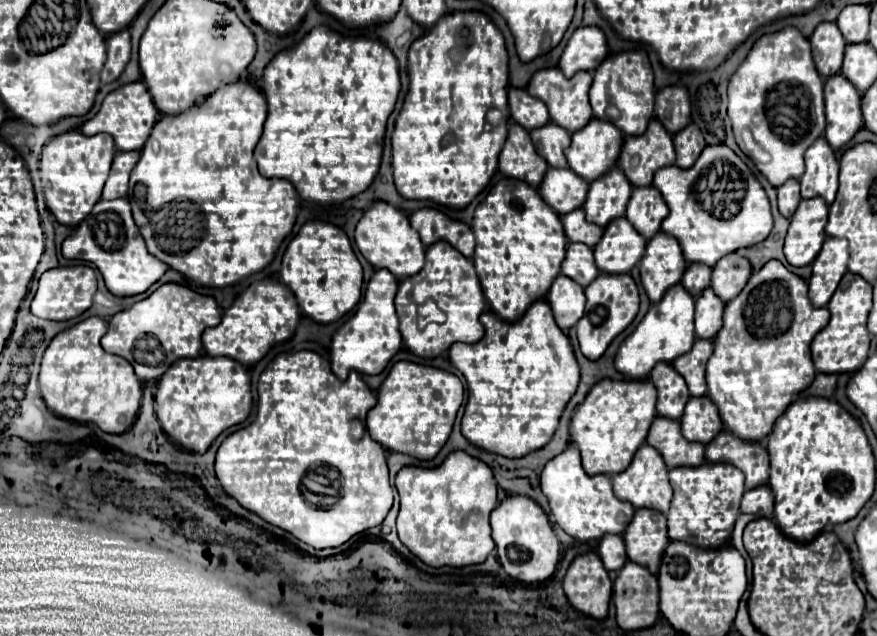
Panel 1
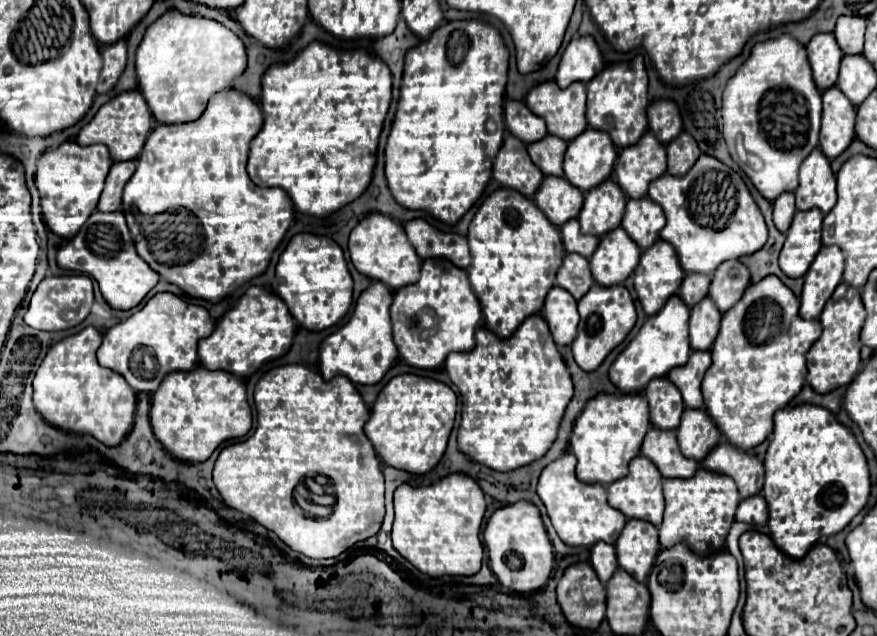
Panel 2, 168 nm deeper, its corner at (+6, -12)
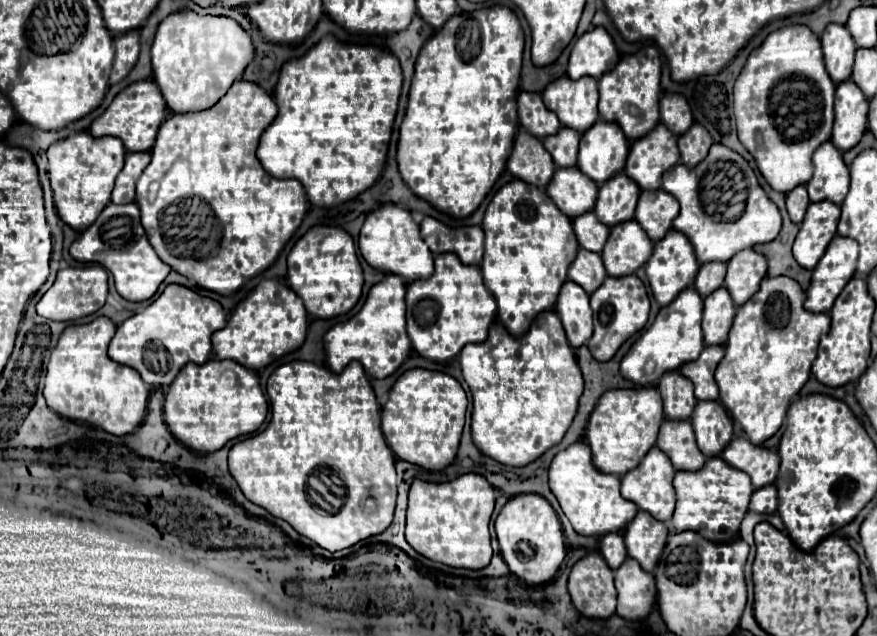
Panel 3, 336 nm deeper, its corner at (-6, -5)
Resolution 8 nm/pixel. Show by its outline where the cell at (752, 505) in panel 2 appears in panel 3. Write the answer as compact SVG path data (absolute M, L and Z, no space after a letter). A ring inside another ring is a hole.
M774 485L756 489L752 493L750 511L754 511L754 513L776 513L776 507L778 507L778 495L776 495Z

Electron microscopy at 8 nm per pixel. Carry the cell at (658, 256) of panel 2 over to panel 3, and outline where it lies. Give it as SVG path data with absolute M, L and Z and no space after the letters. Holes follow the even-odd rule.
M670 229L666 233L664 239L660 239L658 243L654 243L654 253L646 263L646 275L648 275L648 283L652 289L654 299L664 307L668 303L672 303L672 299L686 287L690 287L694 283L694 275L698 273L698 261L694 255L694 247L688 241L688 237L676 229Z

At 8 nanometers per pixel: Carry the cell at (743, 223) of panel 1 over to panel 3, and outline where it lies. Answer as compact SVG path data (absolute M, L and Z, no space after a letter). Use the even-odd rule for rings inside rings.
M714 143L710 147L708 157L698 167L688 169L686 165L678 163L670 171L666 171L666 175L662 175L662 189L668 191L670 195L674 195L678 199L678 203L680 203L680 215L674 219L674 229L688 237L694 247L698 263L710 263L710 261L726 263L738 251L754 247L758 243L770 243L780 233L780 225L782 225L780 211L768 199L768 195L760 187L760 183L758 183L758 179L756 179L756 175L754 175L754 171L750 167L744 169L744 177L746 177L746 183L748 183L748 199L746 199L746 211L742 213L742 217L736 219L736 221L724 223L724 221L714 221L710 215L706 215L699 199L700 177L706 175L714 163L728 163L728 161L736 163L736 165L742 165L742 167L748 165L736 151L724 147L721 143ZM710 241L714 241L714 245L710 245ZM734 243L736 243L736 251L734 251Z

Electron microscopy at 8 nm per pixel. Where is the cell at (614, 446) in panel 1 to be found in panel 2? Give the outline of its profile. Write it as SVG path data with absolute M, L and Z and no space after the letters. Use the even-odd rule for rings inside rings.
M598 394L588 400L586 408L578 416L570 448L578 458L576 476L582 482L612 484L628 474L628 464L640 454L642 440L650 428L648 402L640 394Z

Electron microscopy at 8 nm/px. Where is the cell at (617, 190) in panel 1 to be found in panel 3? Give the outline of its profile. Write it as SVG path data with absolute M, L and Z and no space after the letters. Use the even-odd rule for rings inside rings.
M626 173L614 175L614 179L608 179L598 191L598 201L594 207L598 221L614 227L618 223L634 219L638 195L640 187Z

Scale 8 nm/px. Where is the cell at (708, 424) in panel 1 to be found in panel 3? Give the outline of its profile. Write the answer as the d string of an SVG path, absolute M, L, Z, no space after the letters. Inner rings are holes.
M698 401L690 423L694 427L698 447L706 457L720 455L722 447L732 439L732 419L718 401Z

